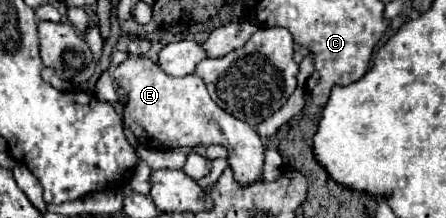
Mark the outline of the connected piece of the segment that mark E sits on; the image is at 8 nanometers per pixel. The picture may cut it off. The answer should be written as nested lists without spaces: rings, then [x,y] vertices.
[[[131,54],[127,62],[113,72],[119,86],[129,92],[125,104],[123,124],[137,136],[137,140],[151,148],[193,148],[193,146],[225,146],[229,152],[229,166],[239,184],[255,182],[261,176],[265,146],[253,126],[233,118],[221,110],[207,94],[205,82],[195,74],[173,78],[159,70],[157,64],[143,56]]]

